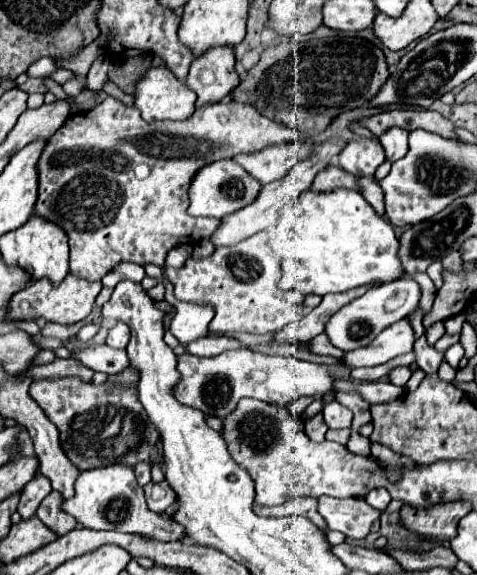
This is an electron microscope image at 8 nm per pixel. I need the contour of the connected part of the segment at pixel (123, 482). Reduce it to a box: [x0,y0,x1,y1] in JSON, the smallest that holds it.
[63,465,185,541]

